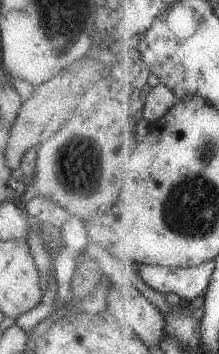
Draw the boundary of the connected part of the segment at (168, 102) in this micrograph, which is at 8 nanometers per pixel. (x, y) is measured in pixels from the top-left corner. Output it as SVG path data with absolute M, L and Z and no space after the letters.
M152 80L147 81L147 95L144 117L148 126L160 121L179 101L169 87Z

